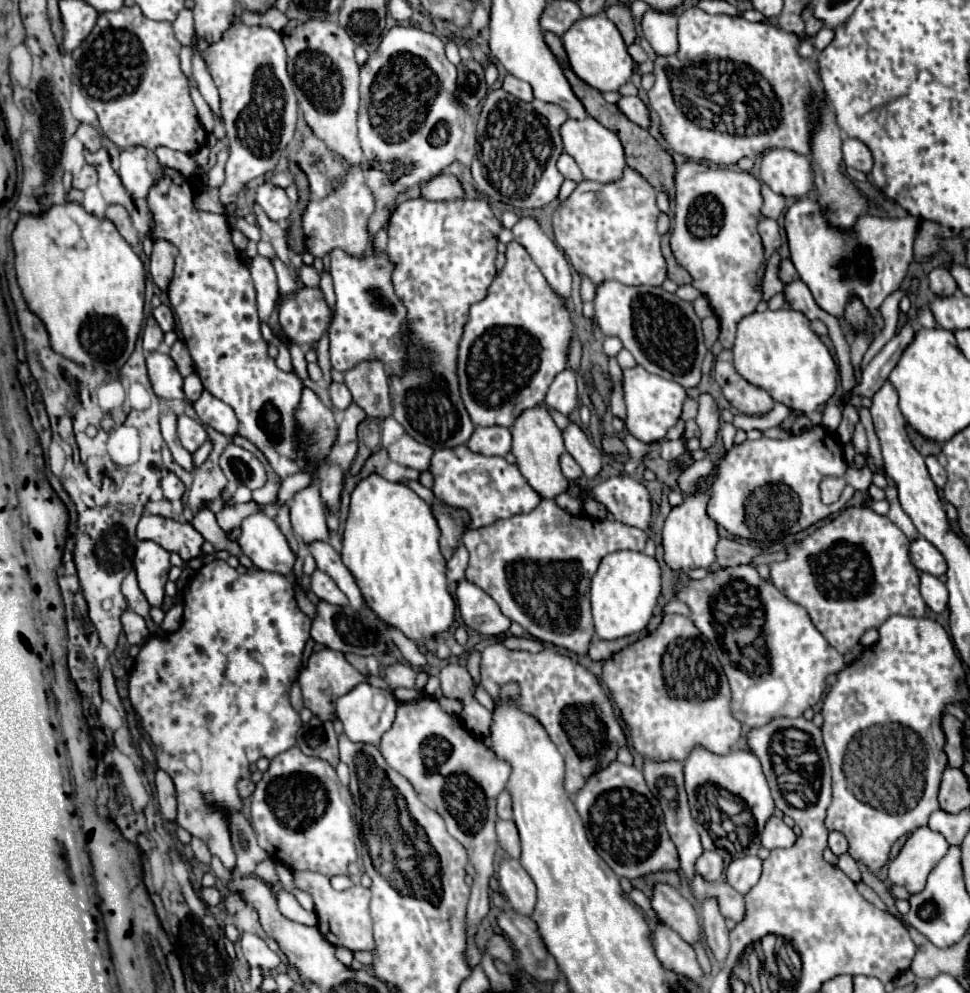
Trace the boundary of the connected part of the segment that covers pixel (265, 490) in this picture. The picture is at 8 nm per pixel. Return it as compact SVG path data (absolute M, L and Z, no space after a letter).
M268 481L268 483L266 483L262 489L252 491L252 501L256 501L258 505L272 507L272 505L276 503L278 489L280 489L280 481Z

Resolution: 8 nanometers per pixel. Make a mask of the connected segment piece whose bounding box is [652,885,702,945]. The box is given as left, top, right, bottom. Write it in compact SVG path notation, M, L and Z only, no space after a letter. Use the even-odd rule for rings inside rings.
M656 885L652 895L652 909L658 913L660 921L670 925L686 943L696 945L702 939L698 915L688 899L684 899L678 889L670 885Z

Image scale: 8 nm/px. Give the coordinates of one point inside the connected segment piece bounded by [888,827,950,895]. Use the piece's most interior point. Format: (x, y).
(924, 848)

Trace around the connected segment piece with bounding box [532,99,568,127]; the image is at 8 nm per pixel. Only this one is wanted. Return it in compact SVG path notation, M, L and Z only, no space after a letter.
M534 99L532 105L534 105L534 109L536 109L540 115L544 115L544 117L548 119L548 123L554 125L554 127L560 127L560 125L568 119L566 109L564 109L564 107L558 107L558 105L554 105L554 103L544 103L544 101Z

